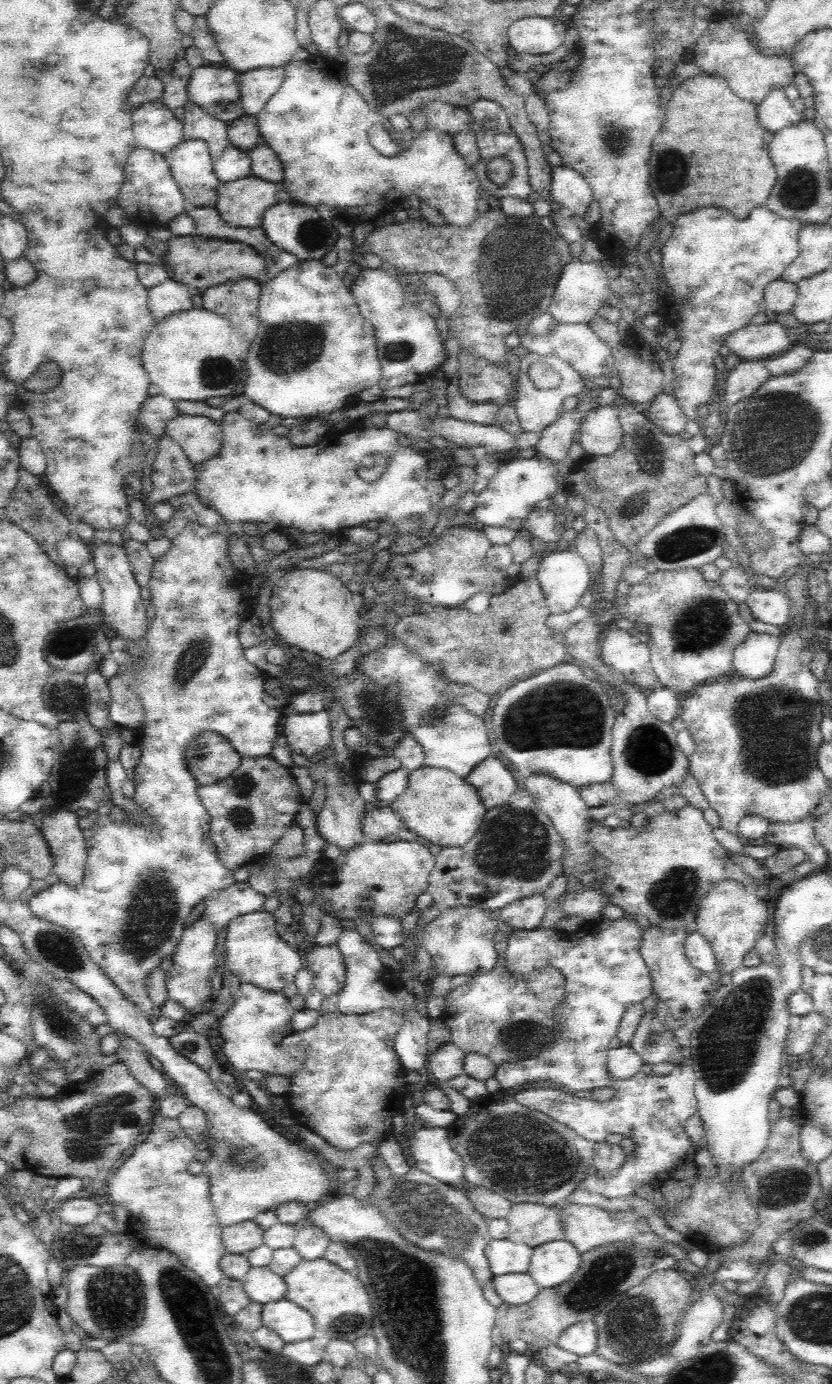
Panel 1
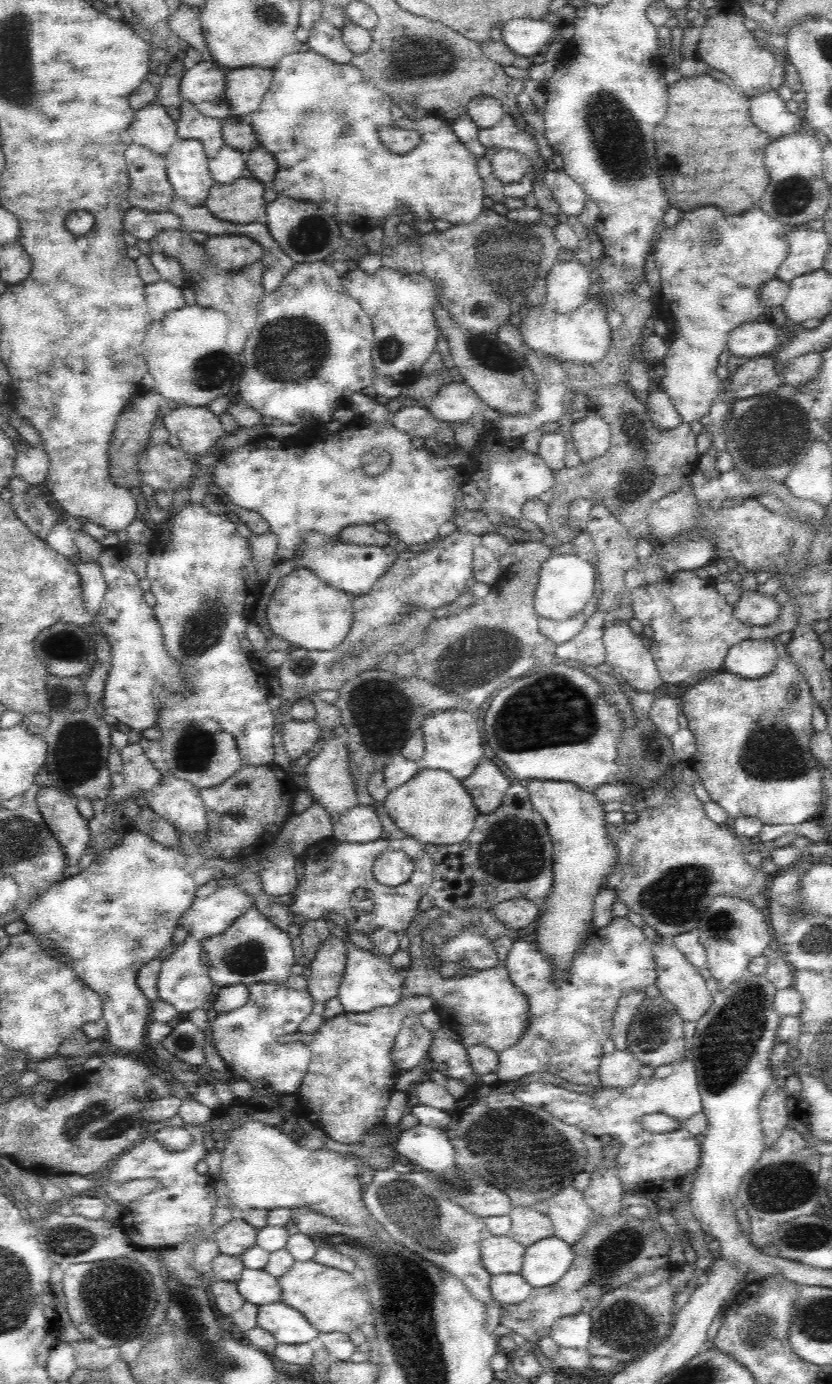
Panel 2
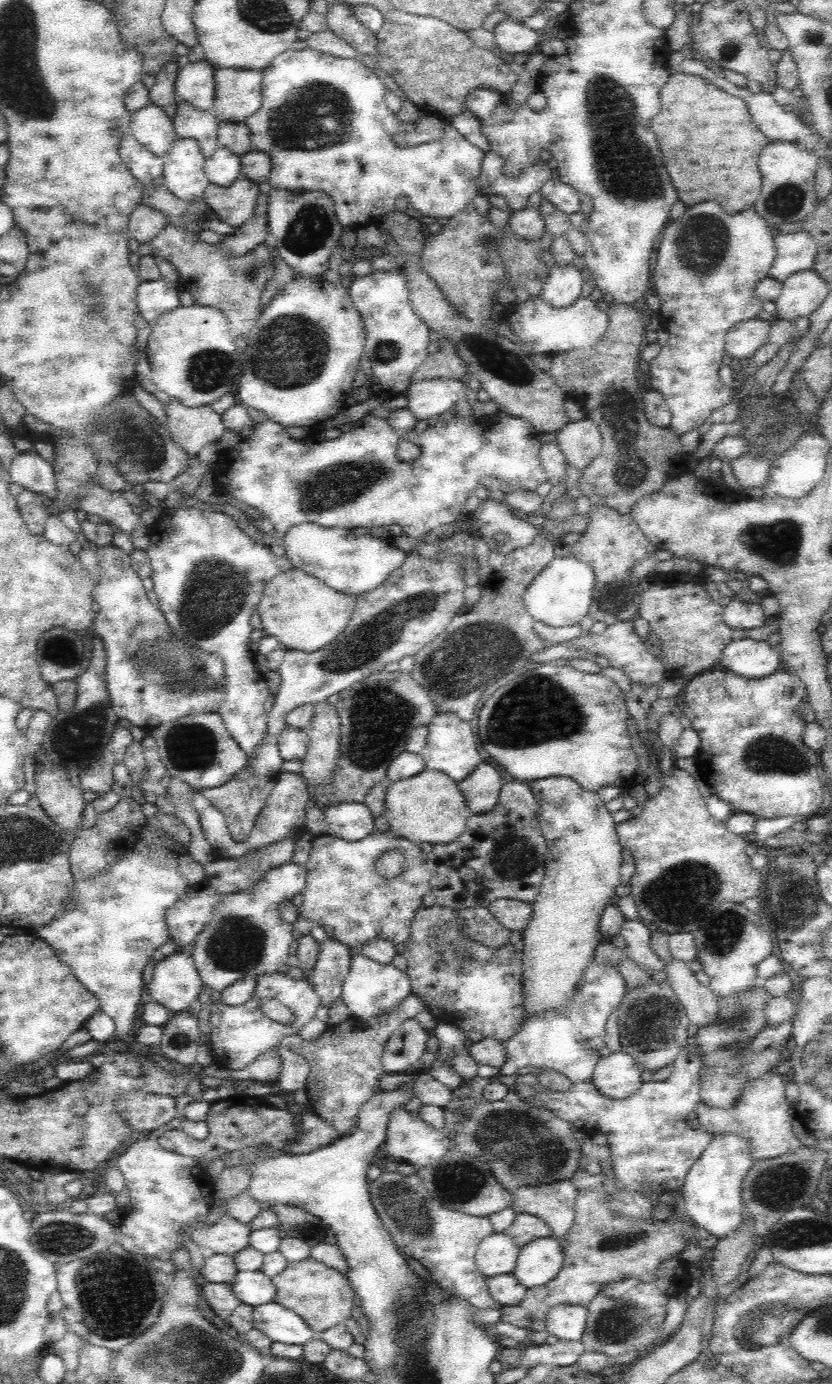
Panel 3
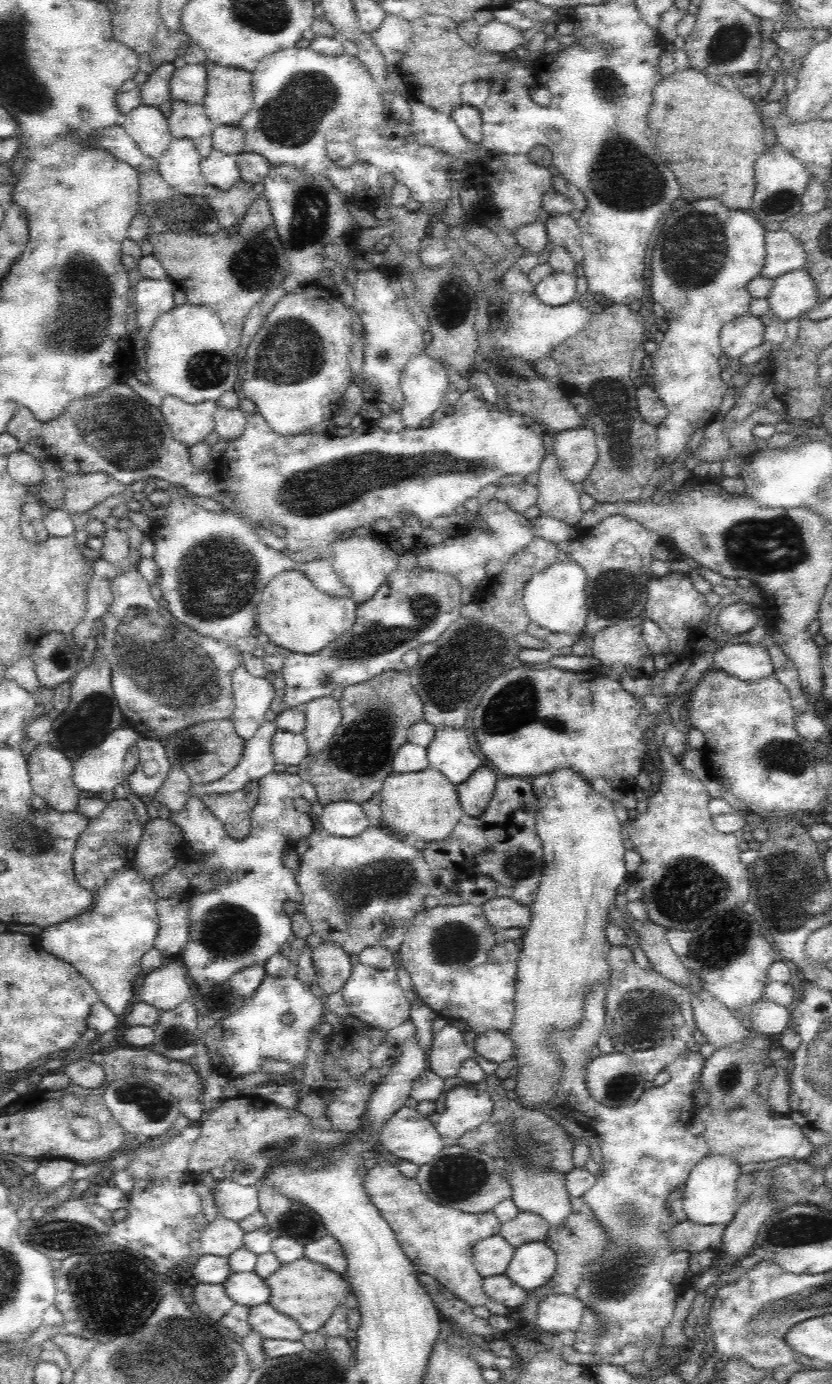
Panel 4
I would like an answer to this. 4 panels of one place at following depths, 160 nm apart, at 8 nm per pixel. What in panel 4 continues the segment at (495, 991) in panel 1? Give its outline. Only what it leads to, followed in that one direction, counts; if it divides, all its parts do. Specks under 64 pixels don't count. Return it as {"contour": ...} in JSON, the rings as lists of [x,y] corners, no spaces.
{"contour":[[[472,903],[458,906],[437,905],[416,913],[416,916],[399,947],[403,967],[410,977],[417,998],[428,1005],[438,1017],[446,1020],[464,1021],[467,1030],[476,1036],[490,1030],[509,1034],[515,1011],[517,962],[521,945],[497,932],[486,919],[481,905]]]}

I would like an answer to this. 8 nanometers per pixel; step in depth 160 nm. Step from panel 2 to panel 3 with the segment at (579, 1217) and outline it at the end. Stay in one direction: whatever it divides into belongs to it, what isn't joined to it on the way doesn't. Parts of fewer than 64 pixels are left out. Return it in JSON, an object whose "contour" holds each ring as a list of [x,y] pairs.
{"contour":[[[572,1179],[520,1184],[511,1194],[511,1207],[517,1213],[541,1218],[551,1228],[554,1238],[560,1239],[574,1222],[577,1194]]]}

